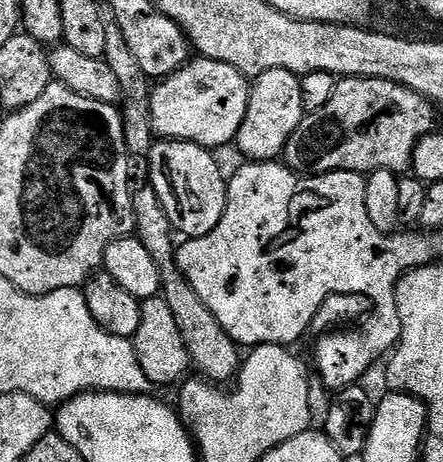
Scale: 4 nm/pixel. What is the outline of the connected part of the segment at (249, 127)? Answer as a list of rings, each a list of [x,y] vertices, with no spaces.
[[[270,69],[251,80],[246,117],[234,140],[234,147],[245,155],[245,160],[267,163],[279,160],[283,156],[294,129],[298,129],[306,114],[302,105],[300,81],[301,76],[286,69]]]

